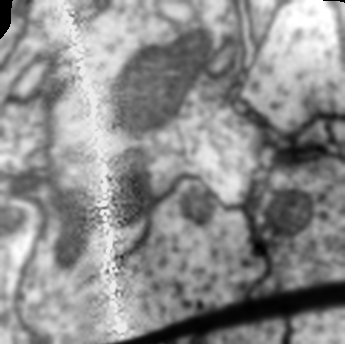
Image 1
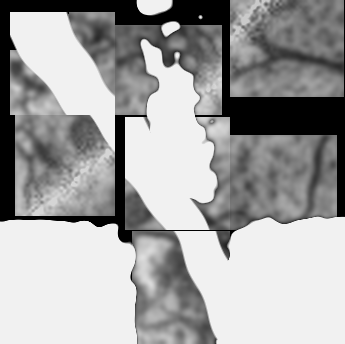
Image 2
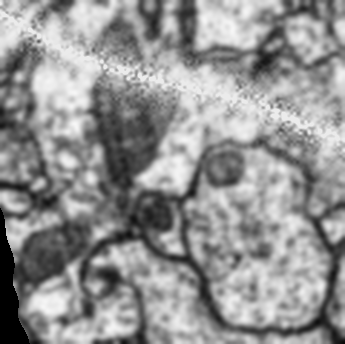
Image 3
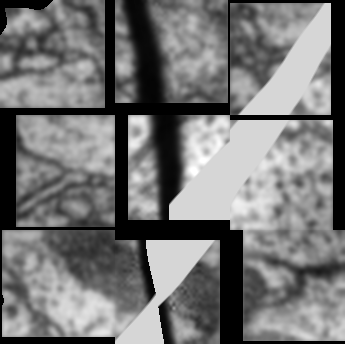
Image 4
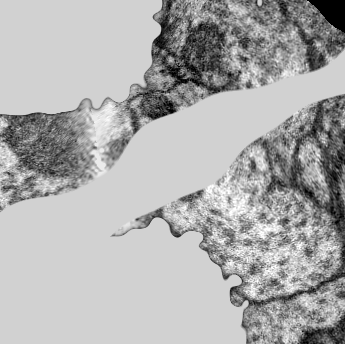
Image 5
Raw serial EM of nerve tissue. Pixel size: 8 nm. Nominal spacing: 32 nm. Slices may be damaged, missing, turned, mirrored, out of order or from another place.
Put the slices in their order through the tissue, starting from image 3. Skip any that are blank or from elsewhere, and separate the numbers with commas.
3, 2, 5, 4, 1

